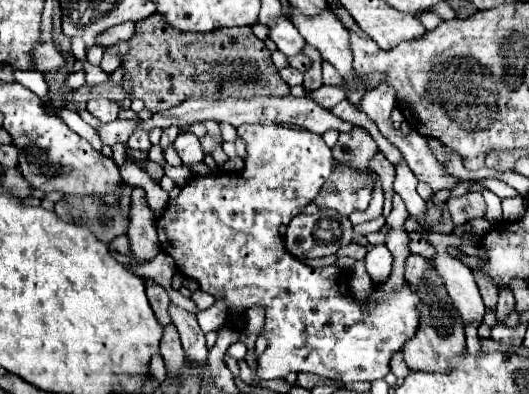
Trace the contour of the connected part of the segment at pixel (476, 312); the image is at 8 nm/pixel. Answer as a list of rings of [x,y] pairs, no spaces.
[[[427,230],[427,234],[429,234],[429,242],[437,250],[433,264],[435,264],[437,272],[443,276],[447,292],[449,292],[455,308],[463,316],[463,322],[469,324],[471,320],[481,320],[485,314],[485,304],[483,304],[479,288],[473,280],[471,268],[467,268],[461,260],[447,254],[447,246],[449,244],[461,246],[461,238],[453,236],[453,240],[451,240],[451,236],[431,234],[431,230]]]

